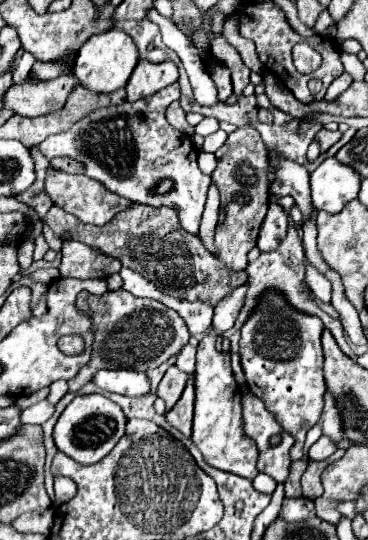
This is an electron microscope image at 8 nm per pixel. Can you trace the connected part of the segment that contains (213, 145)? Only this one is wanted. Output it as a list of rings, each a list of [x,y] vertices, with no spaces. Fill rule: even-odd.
[[[218,130],[218,132],[214,132],[214,134],[210,134],[210,136],[206,136],[204,138],[204,144],[202,144],[202,152],[216,152],[222,144],[224,144],[224,140],[226,140],[226,132],[224,130]]]

